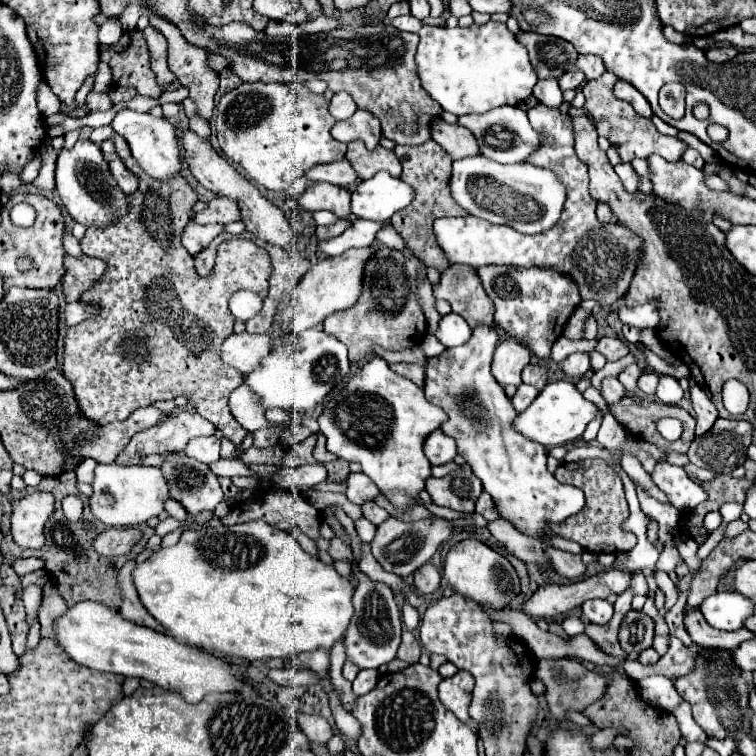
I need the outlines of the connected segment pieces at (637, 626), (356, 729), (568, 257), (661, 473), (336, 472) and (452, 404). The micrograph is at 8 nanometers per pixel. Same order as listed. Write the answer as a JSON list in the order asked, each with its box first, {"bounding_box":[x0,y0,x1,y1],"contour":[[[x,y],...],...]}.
[{"bounding_box":[620,610,654,654],"contour":[[[630,610],[620,626],[620,646],[626,654],[642,652],[652,646],[654,638],[654,620],[644,612]]]},{"bounding_box":[330,702,360,738],"contour":[[[330,702],[334,718],[336,718],[336,726],[340,728],[342,734],[346,734],[348,738],[358,738],[360,736],[360,724],[358,720],[354,720],[354,716],[350,716],[346,710],[342,710],[340,702]]]},{"bounding_box":[434,104,642,306],"contour":[[[536,104],[528,110],[528,120],[536,130],[544,130],[548,134],[548,142],[538,148],[528,162],[556,172],[568,188],[568,198],[558,224],[542,234],[528,236],[512,230],[510,226],[494,226],[474,216],[438,218],[434,222],[436,240],[452,264],[466,264],[472,268],[488,264],[554,268],[576,282],[582,300],[596,300],[600,306],[612,306],[616,300],[626,296],[634,270],[638,268],[638,262],[642,262],[642,238],[630,232],[628,226],[622,226],[622,222],[604,224],[596,218],[596,202],[590,198],[588,190],[588,166],[580,162],[574,152],[572,118],[562,116],[558,108]]]},{"bounding_box":[652,462,706,514],"contour":[[[660,462],[652,474],[652,480],[680,514],[690,514],[700,502],[706,500],[704,488],[698,482],[692,482],[680,466]]]},{"bounding_box":[324,458,350,482],"contour":[[[340,458],[334,460],[334,462],[326,462],[324,466],[326,466],[326,470],[328,470],[328,478],[334,480],[334,482],[342,482],[342,480],[346,480],[346,476],[350,474],[348,462],[344,462],[344,460],[340,460]]]},{"bounding_box":[424,326,584,538],"contour":[[[476,326],[472,338],[464,346],[446,348],[440,356],[428,360],[424,394],[432,404],[440,406],[448,414],[448,422],[444,422],[440,430],[458,442],[458,452],[466,458],[472,472],[482,480],[484,490],[494,498],[500,518],[510,520],[512,526],[518,528],[520,532],[540,538],[546,532],[544,524],[564,522],[568,516],[580,512],[584,506],[584,494],[574,486],[560,484],[554,478],[554,474],[546,470],[546,448],[542,444],[532,442],[512,430],[510,424],[516,418],[516,410],[512,408],[512,402],[506,398],[502,386],[490,374],[490,362],[496,344],[498,344],[498,334],[494,328]]]}]

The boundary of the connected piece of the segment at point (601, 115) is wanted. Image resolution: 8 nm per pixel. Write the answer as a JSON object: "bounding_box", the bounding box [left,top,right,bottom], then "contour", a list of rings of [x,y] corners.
{"bounding_box":[582,72,686,162],"contour":[[[604,72],[598,80],[590,80],[582,86],[582,92],[586,96],[584,110],[586,110],[586,114],[590,114],[594,118],[598,134],[610,140],[610,144],[616,148],[622,162],[632,162],[634,158],[644,158],[646,160],[650,154],[658,154],[658,156],[666,158],[668,162],[678,162],[686,144],[678,138],[670,138],[670,136],[660,134],[656,130],[656,126],[652,124],[652,120],[636,114],[636,110],[628,102],[614,98],[612,86],[616,82],[618,82],[618,78],[612,72]]]}

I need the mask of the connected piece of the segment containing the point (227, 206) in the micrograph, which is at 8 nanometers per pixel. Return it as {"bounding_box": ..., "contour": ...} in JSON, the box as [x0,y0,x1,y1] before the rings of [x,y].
{"bounding_box":[194,196,240,224],"contour":[[[216,196],[214,200],[210,200],[208,208],[194,216],[194,222],[198,224],[228,224],[236,220],[240,220],[240,210],[230,198],[224,196]]]}

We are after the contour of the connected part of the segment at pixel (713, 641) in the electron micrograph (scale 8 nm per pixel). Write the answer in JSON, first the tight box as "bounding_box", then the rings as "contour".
{"bounding_box":[684,606,754,648],"contour":[[[688,606],[684,610],[684,626],[686,626],[692,642],[702,648],[736,648],[736,646],[740,646],[740,642],[754,638],[754,634],[746,628],[740,628],[736,632],[716,630],[702,618],[700,610],[688,608]]]}

